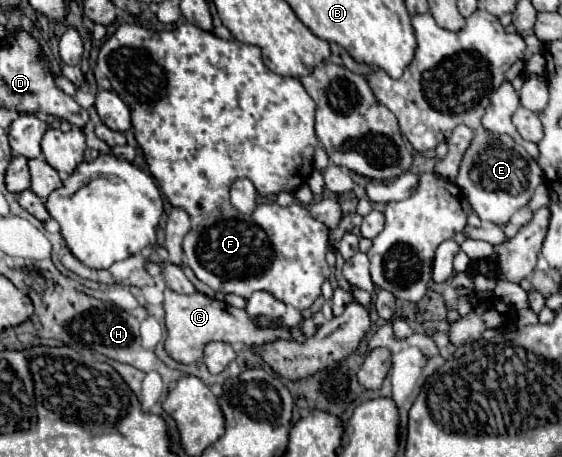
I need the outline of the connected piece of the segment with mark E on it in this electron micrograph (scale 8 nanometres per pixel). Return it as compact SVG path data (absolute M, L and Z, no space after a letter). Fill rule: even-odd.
M481 127L475 133L475 139L461 161L461 169L455 183L459 189L463 189L465 197L469 199L473 211L481 217L481 221L491 221L503 227L515 211L529 203L533 191L537 189L537 185L543 183L543 179L543 169L535 161L531 161L529 153L521 145L517 145L507 135L487 133L487 129ZM473 175L477 177L471 179Z

